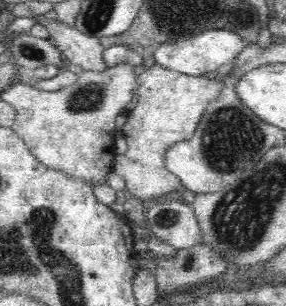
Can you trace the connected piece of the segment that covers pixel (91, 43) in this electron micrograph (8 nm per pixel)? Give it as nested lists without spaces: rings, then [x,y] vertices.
[[[44,16],[34,17],[37,24],[46,27],[51,36],[51,42],[63,52],[68,64],[80,66],[83,72],[102,73],[107,70],[103,60],[104,48],[100,39],[80,33],[74,26],[66,25]]]

